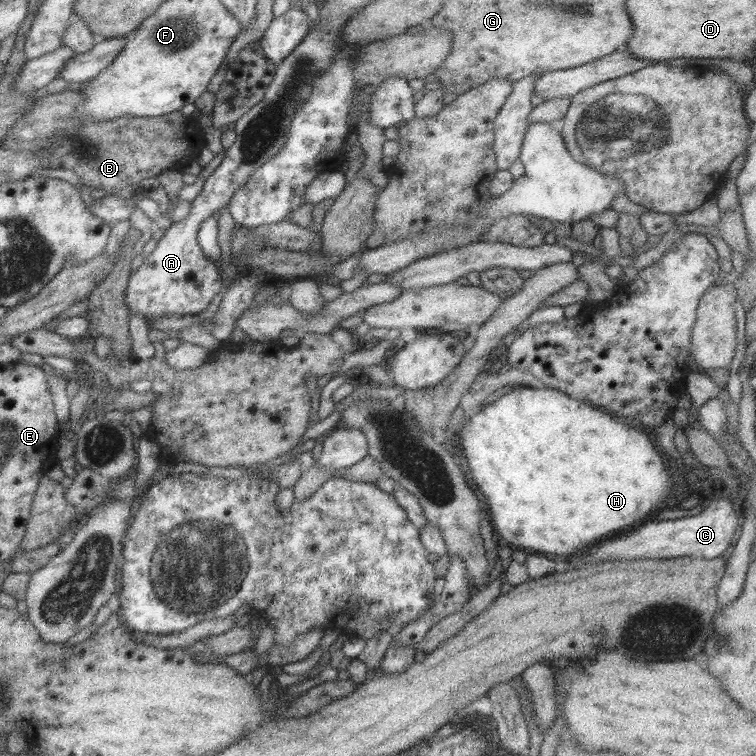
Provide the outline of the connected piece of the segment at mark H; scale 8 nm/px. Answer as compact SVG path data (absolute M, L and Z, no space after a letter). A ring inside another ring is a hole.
M513 387L493 396L493 402L485 402L479 412L471 416L468 423L459 426L458 451L463 468L471 474L473 482L481 490L487 499L491 527L495 530L496 538L501 544L508 546L515 545L518 548L531 548L544 555L550 554L553 557L558 555L575 554L579 550L587 550L603 540L609 540L625 534L625 530L631 530L635 524L641 524L641 520L650 520L654 513L661 511L667 504L667 496L673 492L673 484L669 481L669 472L663 465L663 458L660 450L654 442L651 432L643 430L635 424L623 422L623 420L605 412L603 409L574 400L557 389L535 389L530 387ZM468 427L467 432L461 432L461 428Z

